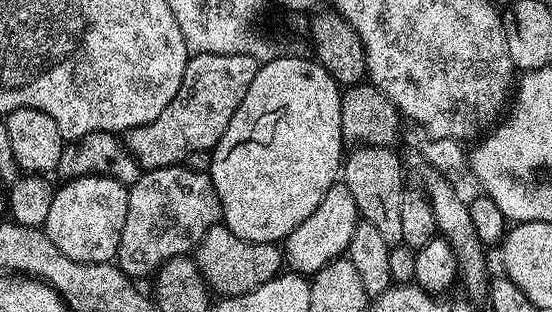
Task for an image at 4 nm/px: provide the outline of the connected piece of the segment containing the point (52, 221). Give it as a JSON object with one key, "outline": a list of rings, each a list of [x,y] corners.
{"outline":[[[73,177],[63,186],[60,184],[53,195],[49,219],[41,226],[47,238],[65,255],[81,263],[111,263],[116,260],[121,243],[121,227],[125,227],[128,186],[108,177]]]}

